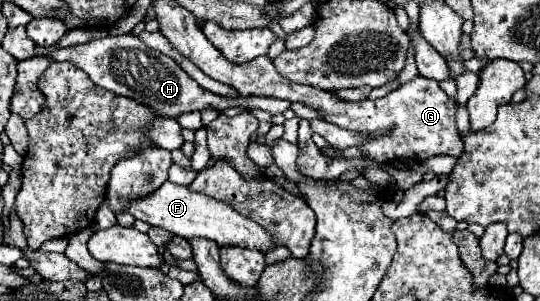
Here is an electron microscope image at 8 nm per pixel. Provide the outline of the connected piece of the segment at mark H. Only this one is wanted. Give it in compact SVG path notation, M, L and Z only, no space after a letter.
M124 34L124 36L106 36L92 40L88 44L78 44L78 46L68 46L68 48L56 48L56 50L46 50L38 48L40 56L46 56L50 60L58 62L70 62L76 68L84 70L94 84L100 88L106 88L118 96L128 96L144 106L154 108L162 116L180 116L184 112L192 110L202 110L202 108L218 108L226 110L232 106L242 106L242 108L260 108L270 112L272 116L282 114L286 108L290 108L288 100L278 100L278 98L258 98L258 96L248 96L248 98L224 98L218 94L212 94L196 84L170 56L148 48L138 40L134 34Z

